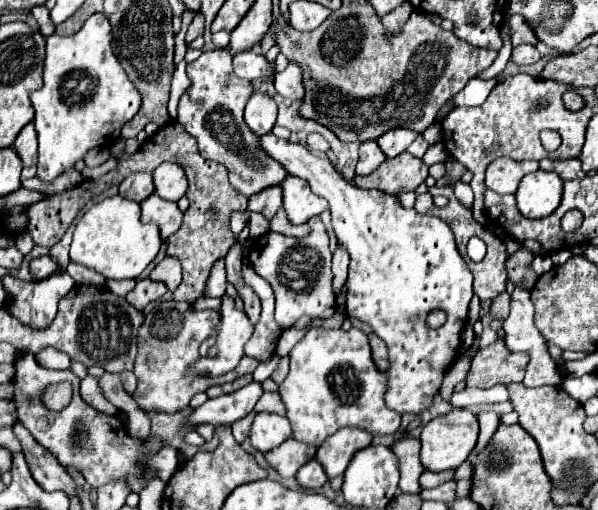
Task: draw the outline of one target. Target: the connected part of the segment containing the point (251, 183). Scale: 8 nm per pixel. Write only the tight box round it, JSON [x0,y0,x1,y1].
[178,48,288,196]

